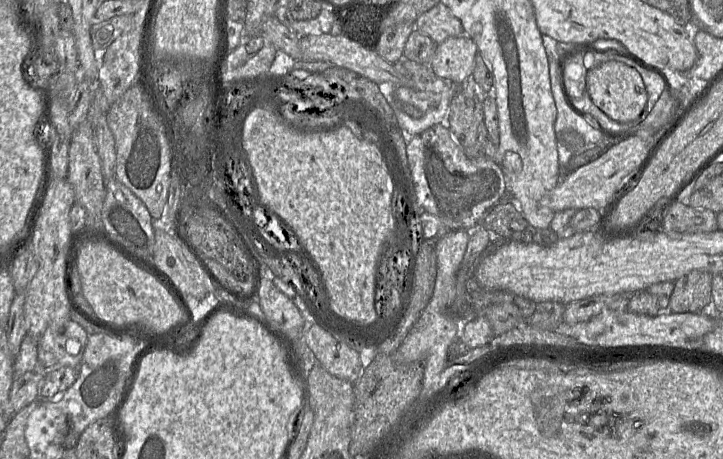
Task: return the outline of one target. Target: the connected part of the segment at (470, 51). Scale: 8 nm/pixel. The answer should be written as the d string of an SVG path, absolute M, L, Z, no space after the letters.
M467 35L450 37L437 44L430 69L439 78L462 84L474 70L478 48Z

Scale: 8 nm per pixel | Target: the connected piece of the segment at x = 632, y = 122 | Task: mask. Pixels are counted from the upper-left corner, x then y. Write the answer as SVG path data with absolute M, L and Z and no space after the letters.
M607 61L590 69L586 75L586 91L596 107L631 133L653 109L647 108L649 98L639 72L619 61Z

